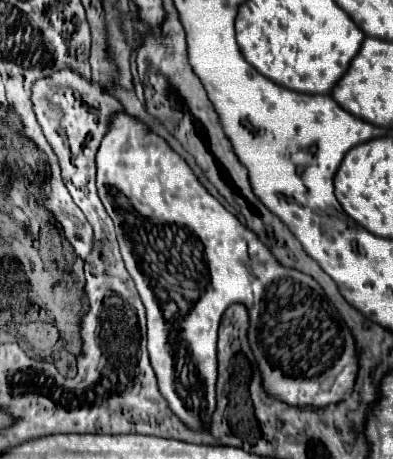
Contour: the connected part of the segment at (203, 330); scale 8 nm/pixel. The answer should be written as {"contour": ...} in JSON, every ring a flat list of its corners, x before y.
{"contour":[[117,114,117,118,111,120,111,130,105,134,101,148,97,152,97,188,99,188,99,198,107,210,107,214,113,218,115,222,115,230,117,230,117,238,119,238,119,246,121,246,121,254,127,266,127,272,131,274,131,278,137,284,139,296,143,300,143,306,147,310,147,350,149,350,149,358,151,358,151,366,157,374,157,386,159,392,163,394,163,398,169,402,169,408,173,410,173,414,177,414,181,418,181,422,185,426,189,426,191,430,199,432,199,430,207,430,209,428,209,418,215,412,217,400,215,400,215,382,217,382,217,356,215,356,215,348,217,348,217,320,221,320,221,314,225,312,227,306,241,302,249,308,249,344,251,350,259,362,259,368,263,372,263,386,269,394,273,394,275,398,281,398,283,402,291,404,291,406,327,406,327,404,335,404,339,400,343,400,347,394,351,394,353,390,353,382,357,376,357,352,355,352,355,340,349,334,349,330,345,328,341,316,337,314,337,310,333,308,333,304,327,300,327,296,323,294,321,286,317,286,317,282,313,282,311,276,301,274,297,270,287,270,281,264,275,262,273,254,267,250,267,246,263,246,261,242,257,242,259,238,247,230,231,212,227,212,195,178,193,170,187,166,187,162,175,154,167,142,163,138,159,138,153,132,147,132,147,128,127,116,127,114]]}

